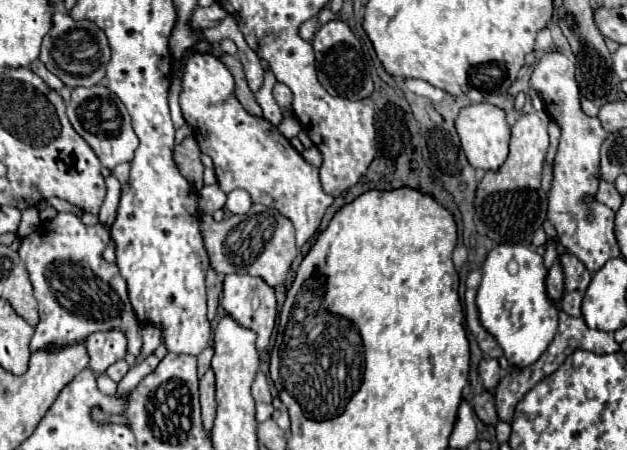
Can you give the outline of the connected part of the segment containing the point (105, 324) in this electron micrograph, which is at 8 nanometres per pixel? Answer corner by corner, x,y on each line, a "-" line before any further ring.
60,212
54,220
40,224
34,234
22,238
18,254
30,272
34,296
40,306
40,322
30,342
32,352
80,344
94,332
124,330
128,352
134,356
140,354
142,334
128,300
126,282
118,266
102,258
108,240
110,234
104,224
86,226
68,212

